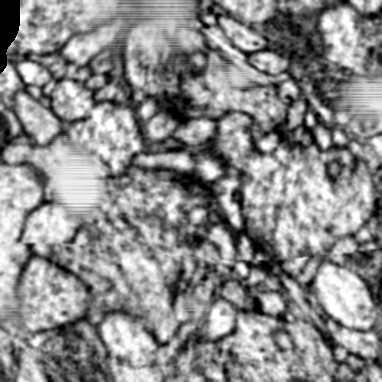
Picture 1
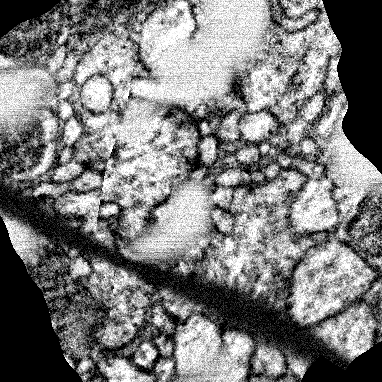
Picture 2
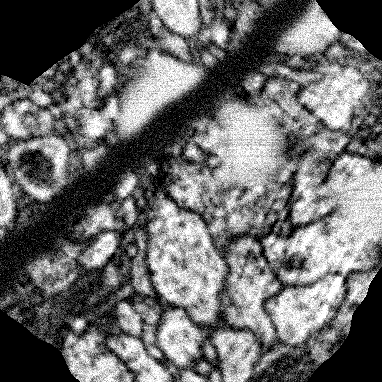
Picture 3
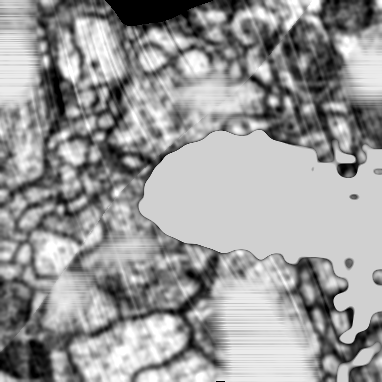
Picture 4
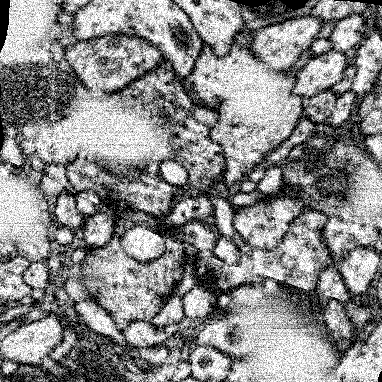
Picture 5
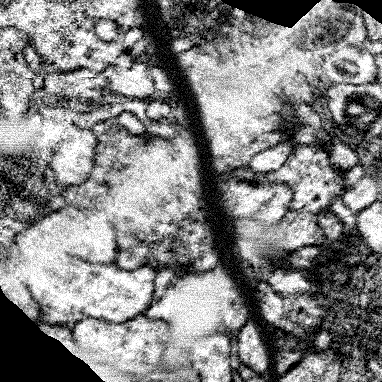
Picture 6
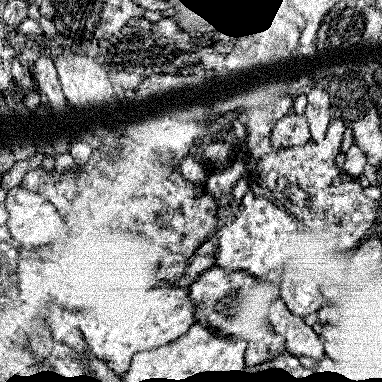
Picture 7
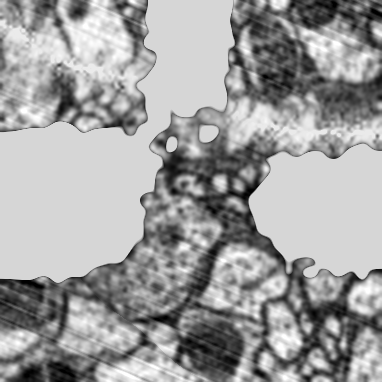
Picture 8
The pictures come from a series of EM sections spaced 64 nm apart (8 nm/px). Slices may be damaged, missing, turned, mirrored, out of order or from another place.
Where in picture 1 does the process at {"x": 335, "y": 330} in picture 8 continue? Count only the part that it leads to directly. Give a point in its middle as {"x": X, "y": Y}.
{"x": 102, "y": 62}

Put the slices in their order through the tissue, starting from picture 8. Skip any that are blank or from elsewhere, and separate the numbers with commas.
8, 4, 7, 2, 1, 6, 3, 5

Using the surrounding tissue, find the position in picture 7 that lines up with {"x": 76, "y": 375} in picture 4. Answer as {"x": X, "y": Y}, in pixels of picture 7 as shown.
{"x": 83, "y": 336}

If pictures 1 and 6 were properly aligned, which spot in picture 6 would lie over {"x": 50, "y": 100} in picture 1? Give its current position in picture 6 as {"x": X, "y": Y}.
{"x": 242, "y": 369}

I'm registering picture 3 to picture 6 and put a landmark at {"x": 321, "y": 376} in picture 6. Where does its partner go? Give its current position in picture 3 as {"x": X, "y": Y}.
{"x": 86, "y": 369}

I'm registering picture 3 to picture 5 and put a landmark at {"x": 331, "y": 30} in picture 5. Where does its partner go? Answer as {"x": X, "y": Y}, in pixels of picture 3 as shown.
{"x": 214, "y": 379}

